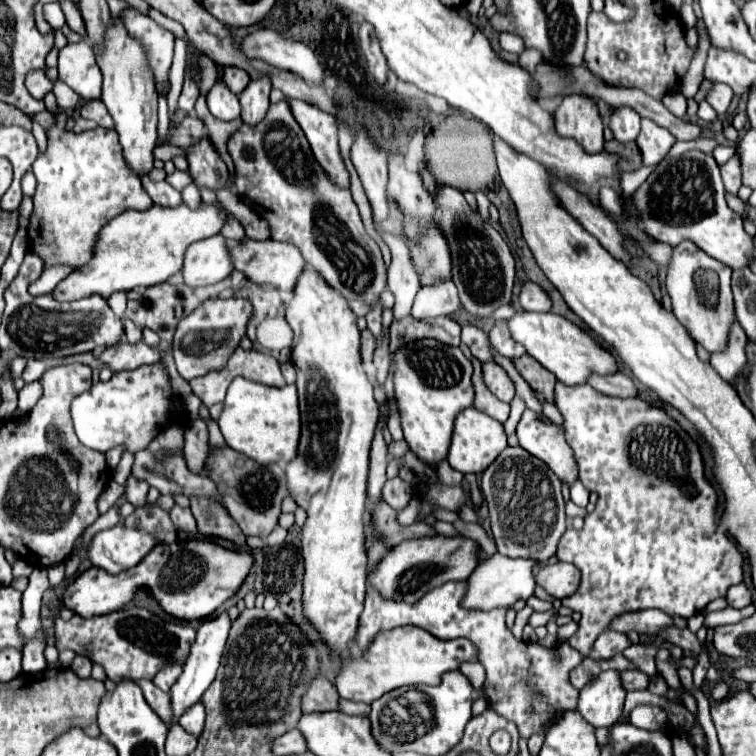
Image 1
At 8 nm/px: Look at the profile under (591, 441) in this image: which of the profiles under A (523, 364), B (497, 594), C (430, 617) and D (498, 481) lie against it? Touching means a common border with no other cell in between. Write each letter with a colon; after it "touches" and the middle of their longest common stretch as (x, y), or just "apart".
A: touches (553, 391)
B: apart
C: touches (574, 648)
D: touches (559, 541)

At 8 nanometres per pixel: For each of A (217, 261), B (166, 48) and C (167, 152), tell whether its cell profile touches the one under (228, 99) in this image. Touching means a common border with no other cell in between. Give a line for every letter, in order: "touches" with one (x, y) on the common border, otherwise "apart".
A: apart
B: apart
C: apart

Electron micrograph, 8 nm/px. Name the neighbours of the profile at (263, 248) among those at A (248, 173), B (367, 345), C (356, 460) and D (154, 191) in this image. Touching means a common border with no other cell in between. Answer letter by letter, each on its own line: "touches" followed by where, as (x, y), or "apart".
A: touches (295, 246)
B: apart
C: touches (299, 277)
D: apart

